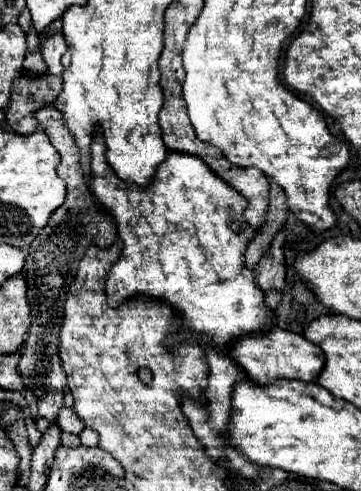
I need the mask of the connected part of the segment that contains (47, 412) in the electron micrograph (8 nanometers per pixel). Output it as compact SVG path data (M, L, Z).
M56 392L56 394L44 394L42 400L38 400L38 420L36 426L38 430L44 434L52 424L58 422L58 410L64 404L64 394Z

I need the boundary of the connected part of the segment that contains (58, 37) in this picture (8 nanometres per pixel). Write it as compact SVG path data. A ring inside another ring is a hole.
M62 32L48 34L42 42L42 58L48 64L48 74L62 74L60 58L66 52L66 40Z

